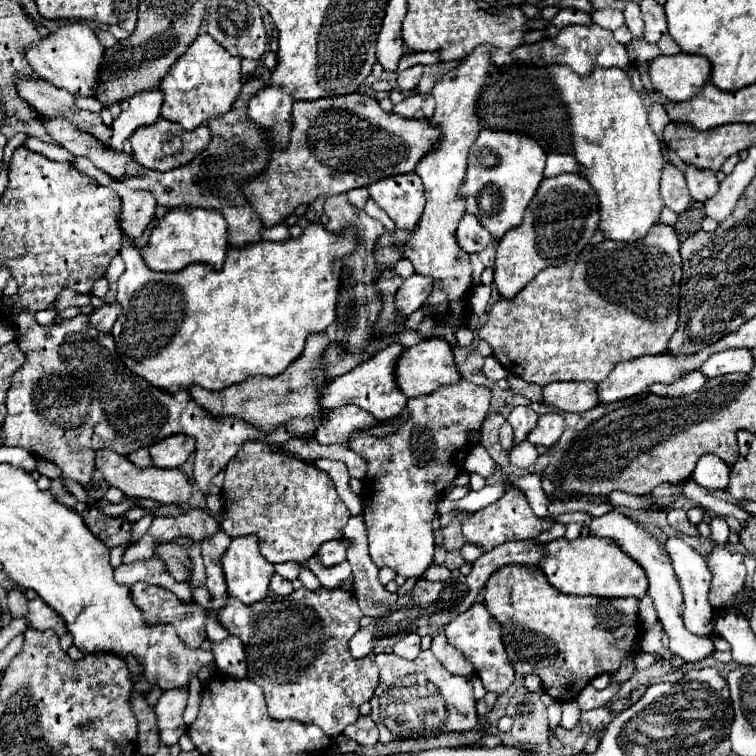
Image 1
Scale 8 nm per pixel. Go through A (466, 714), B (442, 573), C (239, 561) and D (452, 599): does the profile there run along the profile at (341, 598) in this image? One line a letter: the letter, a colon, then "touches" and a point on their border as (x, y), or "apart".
A: touches (379, 678)
B: apart
C: touches (246, 603)
D: touches (349, 650)

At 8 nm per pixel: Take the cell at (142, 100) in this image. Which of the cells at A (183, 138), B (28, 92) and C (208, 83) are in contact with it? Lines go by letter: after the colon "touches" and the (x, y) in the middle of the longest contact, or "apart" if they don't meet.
A: touches (143, 126)
B: touches (111, 134)
C: touches (162, 101)

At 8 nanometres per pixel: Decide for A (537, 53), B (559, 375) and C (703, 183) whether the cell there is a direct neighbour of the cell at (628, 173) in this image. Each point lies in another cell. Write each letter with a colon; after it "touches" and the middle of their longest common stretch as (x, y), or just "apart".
A: touches (588, 73)
B: touches (633, 241)
C: apart

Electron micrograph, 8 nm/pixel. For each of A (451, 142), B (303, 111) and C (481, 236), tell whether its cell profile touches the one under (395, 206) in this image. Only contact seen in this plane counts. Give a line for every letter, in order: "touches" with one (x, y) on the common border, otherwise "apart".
A: touches (424, 201)
B: touches (390, 175)
C: apart

